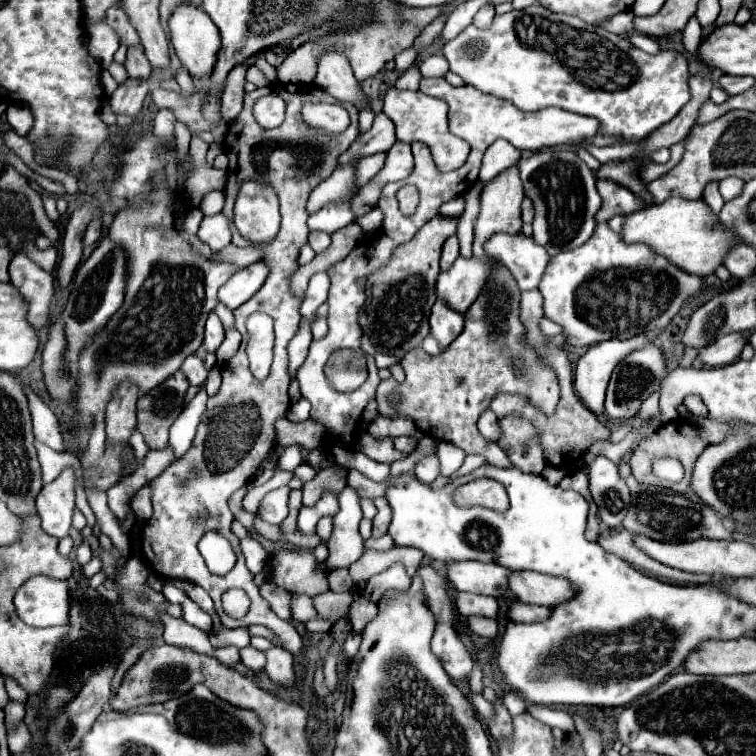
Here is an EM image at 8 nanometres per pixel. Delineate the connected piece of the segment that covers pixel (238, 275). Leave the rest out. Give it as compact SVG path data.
M262 261L252 263L240 271L236 271L222 287L218 293L220 303L224 303L228 309L236 309L242 303L246 303L264 283L268 275L268 269Z

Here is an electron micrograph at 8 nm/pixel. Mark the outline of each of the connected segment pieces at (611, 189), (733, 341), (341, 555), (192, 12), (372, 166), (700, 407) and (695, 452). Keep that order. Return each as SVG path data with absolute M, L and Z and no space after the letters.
M598 179L596 189L602 197L602 205L596 213L596 223L610 221L616 215L628 215L632 211L642 209L642 205L644 205L630 189L618 185L612 179Z
M730 333L712 341L710 347L700 349L698 359L704 365L728 365L740 357L744 345L746 345L746 337L742 333Z
M344 487L338 495L340 511L334 517L334 531L332 537L326 541L328 557L326 557L326 575L340 567L352 565L364 549L362 537L358 533L358 523L362 519L362 511L358 505L358 495L352 487Z
M184 3L184 5L176 7L176 11L172 13L168 25L170 25L170 41L174 45L174 51L176 51L178 59L186 67L186 71L196 81L208 81L208 77L212 75L214 63L216 63L218 49L220 49L220 31L218 31L218 27L212 23L212 19L208 17L206 11L194 7L192 3Z
M377 153L368 157L362 158L356 167L356 189L360 191L380 169L382 169L385 162L386 153Z
M688 395L688 397L684 399L684 405L686 405L686 409L688 409L690 413L694 413L694 415L708 415L706 405L704 405L702 399L696 397L696 395Z
M676 419L676 421L670 421L668 425L662 425L650 439L644 439L640 445L634 447L634 453L632 453L632 459L630 459L630 469L632 469L632 475L636 477L636 481L640 483L650 483L652 485L666 485L666 481L658 479L654 473L652 473L652 463L654 459L660 459L660 457L674 457L678 459L682 465L684 465L684 479L680 483L674 483L674 491L676 493L686 493L688 485L690 485L690 477L692 477L692 469L694 469L694 461L698 459L698 455L702 453L702 449L706 447L706 443L696 435L696 429L684 421L684 419Z

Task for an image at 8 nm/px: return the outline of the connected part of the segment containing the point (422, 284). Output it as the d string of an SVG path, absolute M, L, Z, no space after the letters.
M440 215L430 219L412 241L398 245L388 263L368 277L368 301L364 301L364 309L360 311L360 327L378 353L404 357L410 349L420 347L422 339L430 333L428 317L436 301L440 249L448 235L454 233L456 219L446 219Z

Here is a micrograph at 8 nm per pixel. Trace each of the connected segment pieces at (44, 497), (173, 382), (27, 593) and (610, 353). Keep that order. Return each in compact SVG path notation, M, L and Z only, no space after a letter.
M68 467L68 471L60 473L52 483L44 485L36 499L42 529L56 539L66 537L72 527L74 499L76 499L74 487L76 487L76 473L72 467Z
M176 371L160 385L160 389L152 389L146 397L138 399L138 431L148 445L168 445L168 429L180 415L188 387L184 373Z
M44 575L30 577L14 595L18 617L30 627L68 623L68 583Z
M644 335L630 337L626 341L602 341L592 345L576 363L574 389L580 401L596 415L604 413L604 393L612 369L634 349L646 347L648 341Z

